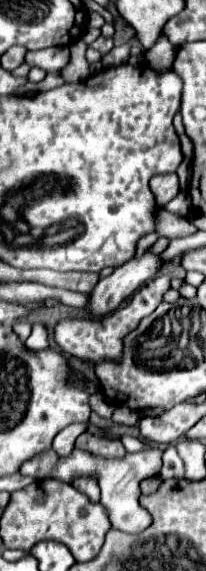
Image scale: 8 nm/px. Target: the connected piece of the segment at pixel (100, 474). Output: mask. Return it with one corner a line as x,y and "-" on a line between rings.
146,446
144,450
134,452
134,454
126,452
124,458
110,458
110,460
100,458
100,456
86,452
86,450
74,448
68,456
62,456
58,460
58,466
54,468
52,478
60,480
60,482
72,482
78,476
96,478
96,482
100,486
100,504
104,506
112,528
126,532
126,534
140,534
152,524
152,516
138,502
138,498
142,494
140,482
144,478
156,476
160,472
160,466
162,466
162,450
158,450
154,446

